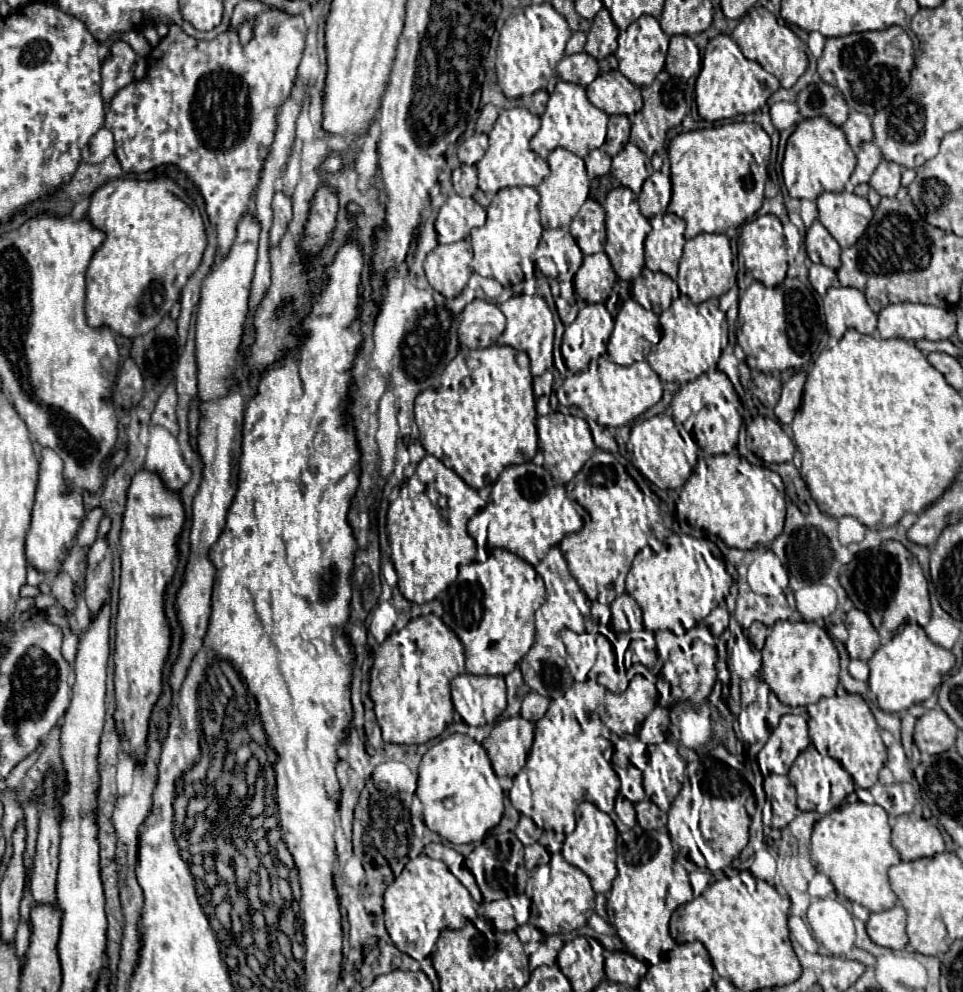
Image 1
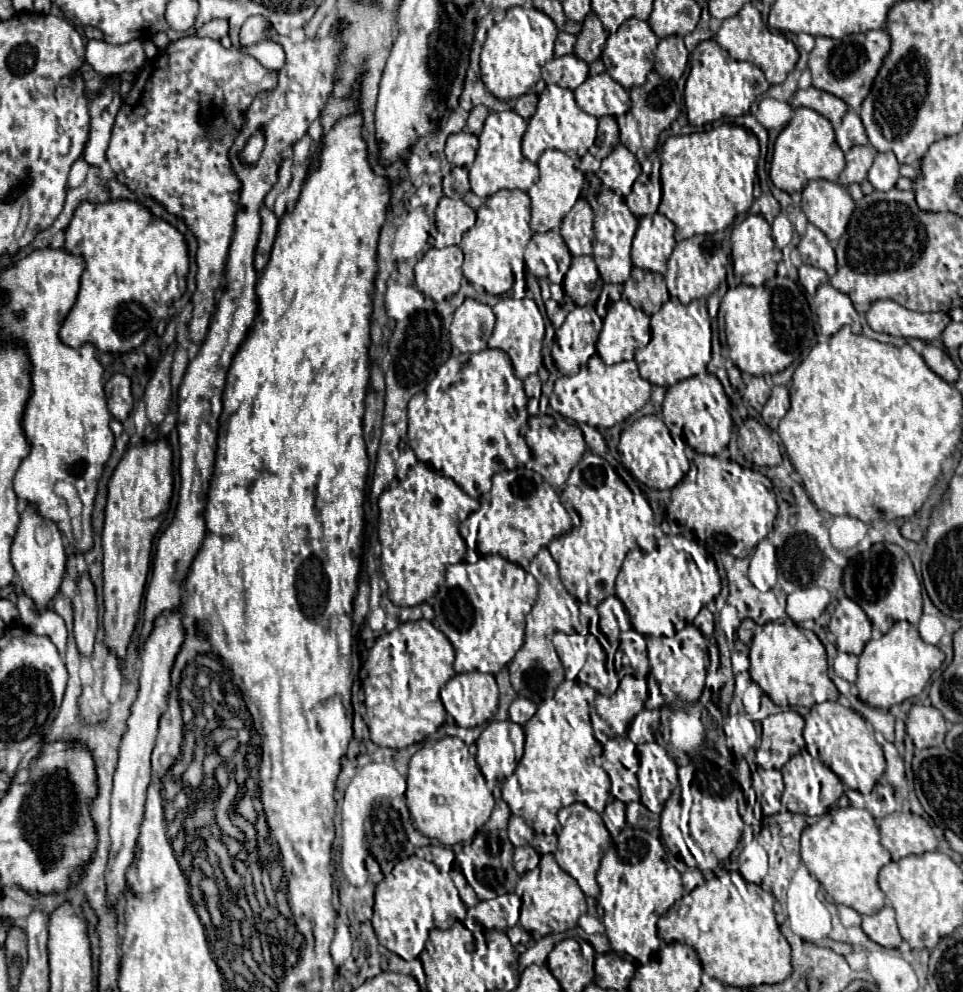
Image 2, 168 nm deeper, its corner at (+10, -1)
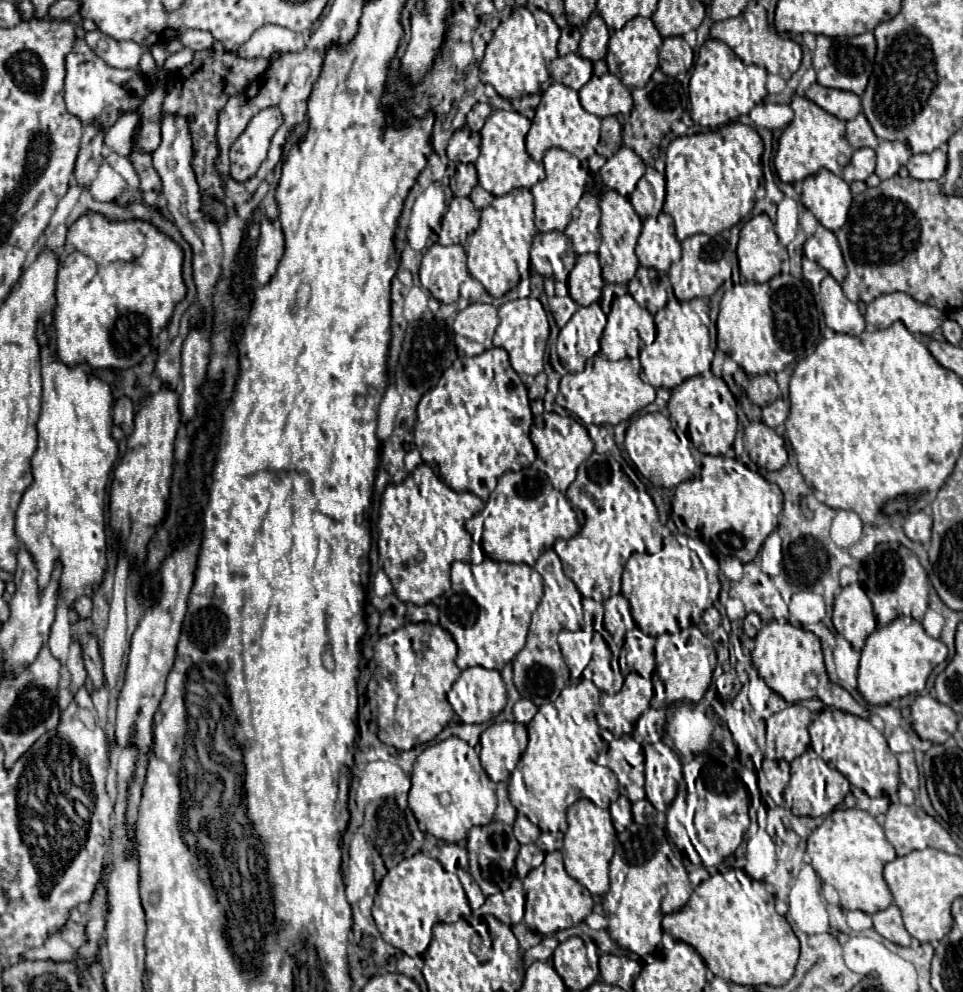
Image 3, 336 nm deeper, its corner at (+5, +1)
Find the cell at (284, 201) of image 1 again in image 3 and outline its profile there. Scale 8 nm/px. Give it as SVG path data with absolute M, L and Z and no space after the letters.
M264 218L260 222L256 272L254 272L254 278L256 278L258 284L266 284L272 278L272 274L276 272L276 266L278 266L282 254L284 254L284 234L282 234L282 228L276 222Z

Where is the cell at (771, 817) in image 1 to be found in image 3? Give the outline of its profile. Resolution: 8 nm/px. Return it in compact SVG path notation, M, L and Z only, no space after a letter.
M767 760L757 771L758 788L762 803L767 808L782 805L783 792L790 780L790 763L785 760Z

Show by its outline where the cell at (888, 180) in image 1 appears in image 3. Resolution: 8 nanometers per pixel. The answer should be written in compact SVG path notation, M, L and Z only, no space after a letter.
M880 142L880 146L876 148L876 156L876 174L880 180L888 180L898 174L898 170L908 162L912 152L902 142Z

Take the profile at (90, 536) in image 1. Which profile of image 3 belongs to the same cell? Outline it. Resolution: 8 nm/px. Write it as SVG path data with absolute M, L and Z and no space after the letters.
M80 596L74 602L74 610L80 614L80 618L88 618L90 610L92 610L92 600L88 596Z

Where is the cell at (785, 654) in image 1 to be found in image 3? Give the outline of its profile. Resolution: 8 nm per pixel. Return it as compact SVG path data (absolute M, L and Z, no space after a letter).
M770 622L766 624L754 638L754 650L752 650L752 664L756 666L760 678L786 702L794 704L800 700L818 698L826 706L868 718L868 710L860 706L842 686L834 684L828 678L824 656L822 656L822 644L820 638L804 628L792 626L788 622Z

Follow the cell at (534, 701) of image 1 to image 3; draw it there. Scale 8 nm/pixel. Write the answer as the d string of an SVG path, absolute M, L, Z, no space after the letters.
M518 700L516 704L514 704L514 720L516 722L520 722L520 724L528 724L532 718L534 718L534 714L538 712L538 708L530 702L530 700Z

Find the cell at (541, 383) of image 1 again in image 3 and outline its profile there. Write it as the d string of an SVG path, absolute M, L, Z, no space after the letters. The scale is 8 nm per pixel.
M541 372L534 378L532 385L528 387L528 397L531 401L541 399L546 393L547 376L544 372Z

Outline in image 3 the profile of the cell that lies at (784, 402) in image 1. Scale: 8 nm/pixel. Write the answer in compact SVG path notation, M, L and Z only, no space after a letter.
M776 398L770 406L766 406L766 408L762 410L762 420L764 420L766 426L776 428L776 426L780 426L780 424L786 422L788 412L790 412L788 404L786 404L782 398Z

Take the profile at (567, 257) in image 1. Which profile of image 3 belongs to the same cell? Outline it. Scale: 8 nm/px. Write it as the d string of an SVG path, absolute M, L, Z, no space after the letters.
M563 232L536 234L530 251L530 264L543 277L566 282L576 262L576 252Z

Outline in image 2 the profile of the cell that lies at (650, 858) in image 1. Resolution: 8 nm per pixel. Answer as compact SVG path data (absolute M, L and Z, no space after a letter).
M625 828L603 856L597 872L597 882L601 886L597 913L605 924L605 934L611 942L611 948L617 954L625 952L633 956L639 964L647 964L659 950L659 916L683 896L681 874L667 863L665 854L661 840L651 832Z

